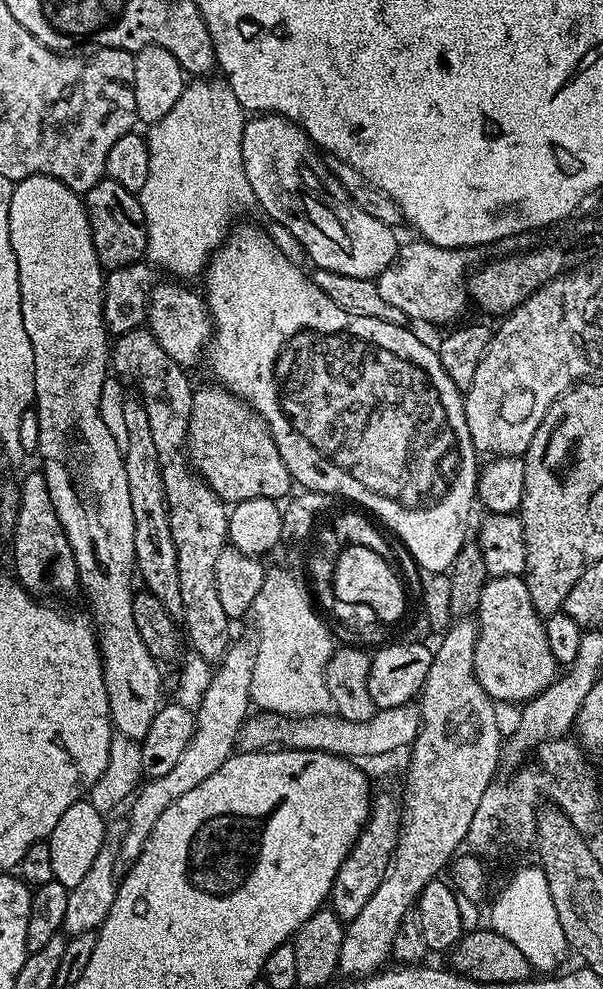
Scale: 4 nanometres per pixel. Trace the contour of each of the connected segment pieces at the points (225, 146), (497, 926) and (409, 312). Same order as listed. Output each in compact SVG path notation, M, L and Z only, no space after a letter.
M192 82L174 104L174 110L147 129L150 178L146 178L146 186L142 186L138 195L142 214L146 214L146 256L157 269L165 268L176 276L199 277L207 269L212 253L227 240L234 224L232 219L256 204L256 195L246 178L240 145L246 113L241 104L233 103L231 107L232 112L224 105L223 98L204 82Z
M539 866L513 874L512 881L497 894L492 904L490 927L493 932L502 934L502 938L510 938L537 973L555 973L559 969L556 967L570 956L566 934L562 934L562 922L558 922L558 910L554 910L554 898L550 898L546 874Z
M423 238L415 239L409 244L401 243L396 249L394 262L390 262L390 266L386 266L386 270L376 277L378 294L402 310L409 321L425 320L428 324L459 321L459 316L467 310L468 304L470 308L468 281L473 267L473 253L466 248L443 248Z

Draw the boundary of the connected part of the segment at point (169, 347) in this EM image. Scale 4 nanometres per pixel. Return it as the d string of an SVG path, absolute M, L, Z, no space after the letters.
M157 283L148 300L146 326L158 338L158 346L174 358L186 370L192 370L196 363L203 361L214 331L212 313L208 311L208 301L199 291L179 288L176 284Z

